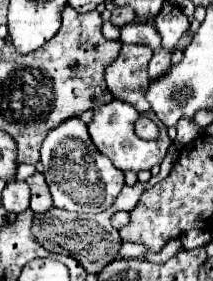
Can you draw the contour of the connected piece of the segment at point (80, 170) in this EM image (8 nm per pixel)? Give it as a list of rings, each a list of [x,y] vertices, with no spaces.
[[[79,117],[61,123],[45,137],[41,145],[41,163],[45,167],[43,175],[49,185],[53,205],[65,211],[101,213],[113,205],[125,185],[123,171],[115,169],[115,165],[95,149],[87,133],[87,125]]]

